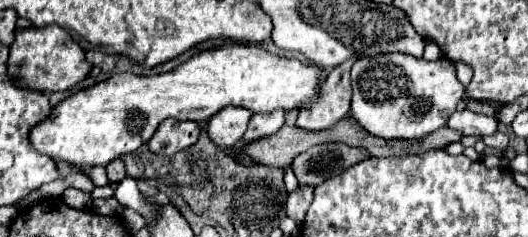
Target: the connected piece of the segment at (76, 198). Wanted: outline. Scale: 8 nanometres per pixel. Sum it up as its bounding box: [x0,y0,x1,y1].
[63,188,91,210]

